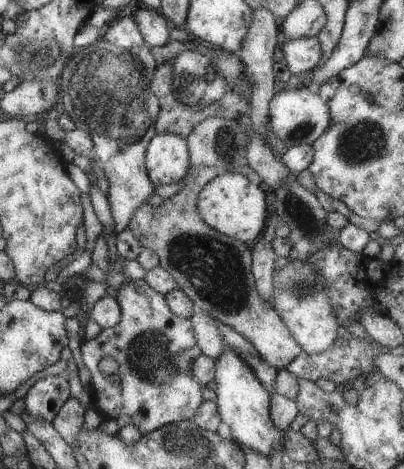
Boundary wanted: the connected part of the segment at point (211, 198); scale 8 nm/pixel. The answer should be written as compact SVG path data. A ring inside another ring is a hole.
M222 173L208 182L200 192L197 208L200 218L212 230L242 243L252 243L264 234L264 226L267 226L268 204L264 190L239 173Z

